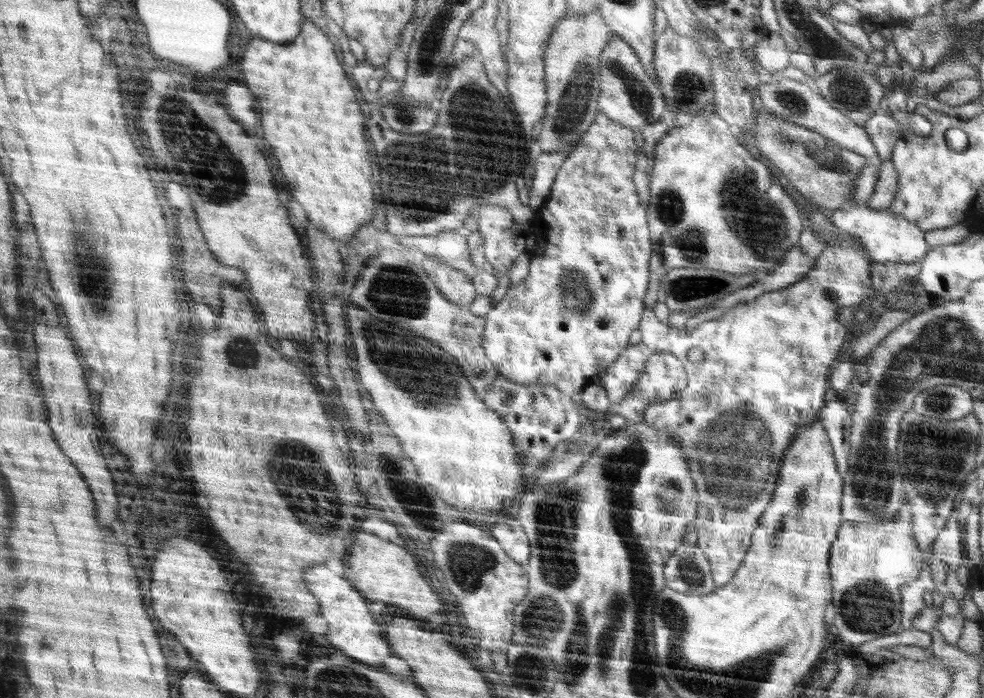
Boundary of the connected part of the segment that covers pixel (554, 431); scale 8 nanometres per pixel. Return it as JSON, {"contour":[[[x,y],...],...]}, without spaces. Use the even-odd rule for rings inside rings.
{"contour":[[[499,374],[484,393],[484,402],[488,402],[488,408],[508,418],[508,429],[511,430],[516,451],[520,457],[528,456],[528,466],[522,470],[524,473],[526,470],[536,470],[558,442],[564,440],[568,443],[568,438],[572,438],[573,442],[578,424],[581,424],[579,407],[572,401],[572,396],[565,395],[552,384],[518,384]]]}

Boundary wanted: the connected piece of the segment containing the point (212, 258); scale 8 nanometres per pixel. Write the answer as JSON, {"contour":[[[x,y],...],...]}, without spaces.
{"contour":[[[188,206],[186,210],[182,210],[180,214],[180,222],[182,222],[182,236],[184,236],[184,256],[180,266],[185,272],[185,282],[187,289],[190,290],[190,294],[194,294],[194,297],[198,300],[204,300],[206,304],[212,304],[217,309],[223,309],[224,299],[222,296],[222,286],[225,283],[230,282],[238,286],[244,282],[244,271],[240,268],[224,264],[210,248],[206,238],[206,233],[200,226],[198,220],[198,214],[192,206]]]}

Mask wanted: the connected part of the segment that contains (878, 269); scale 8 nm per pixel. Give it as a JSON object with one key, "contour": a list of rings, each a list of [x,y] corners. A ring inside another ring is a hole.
{"contour":[[[875,262],[872,263],[872,285],[876,294],[890,293],[895,290],[900,281],[907,279],[915,281],[921,270],[921,262]]]}

